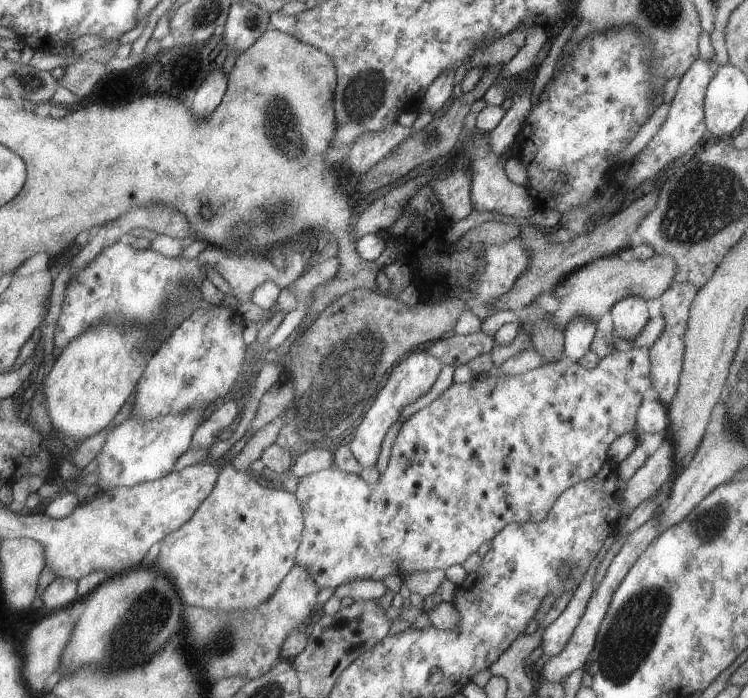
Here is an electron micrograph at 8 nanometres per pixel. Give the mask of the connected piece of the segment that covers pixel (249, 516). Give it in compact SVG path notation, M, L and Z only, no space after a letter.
M231 464L219 469L214 492L199 506L195 516L163 538L152 568L164 572L176 584L184 607L212 610L256 610L276 594L284 578L296 565L304 524L303 507L295 493L258 484L252 472L239 471Z

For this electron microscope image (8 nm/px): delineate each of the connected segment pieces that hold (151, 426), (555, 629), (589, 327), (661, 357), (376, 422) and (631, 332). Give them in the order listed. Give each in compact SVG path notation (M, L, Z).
M190 410L188 414L154 418L150 422L144 418L134 420L130 417L113 430L106 430L100 436L104 446L100 446L102 450L95 457L98 460L96 474L100 490L136 486L158 480L174 471L174 464L190 448L196 429L203 424L202 416L204 410Z
M592 567L588 569L584 580L580 582L579 588L573 592L573 596L566 608L546 628L541 640L544 654L551 657L556 656L570 642L570 636L574 634L576 626L580 624L580 618L586 610L586 605L594 592L594 588L597 587L594 576L596 576L596 568Z
M574 318L566 328L564 328L564 350L565 356L572 361L578 361L590 349L594 334L596 334L596 326L598 322L588 320L588 318Z
M682 282L671 285L671 288L660 297L661 315L664 318L664 330L660 338L649 348L651 350L652 386L655 399L670 404L678 392L679 381L682 379L683 362L686 352L686 332L690 322L691 306L699 294L699 288Z
M412 351L392 372L387 376L384 388L380 390L379 396L372 403L372 408L364 414L364 420L360 426L354 428L355 433L352 434L348 448L354 455L354 458L362 464L363 468L372 468L376 464L382 440L388 432L388 428L398 420L400 412L404 406L416 402L422 394L426 394L432 384L436 382L438 374L440 374L442 362L439 358L434 358L428 351Z
M630 296L616 302L610 309L616 336L622 340L634 340L650 321L648 300L642 296Z

